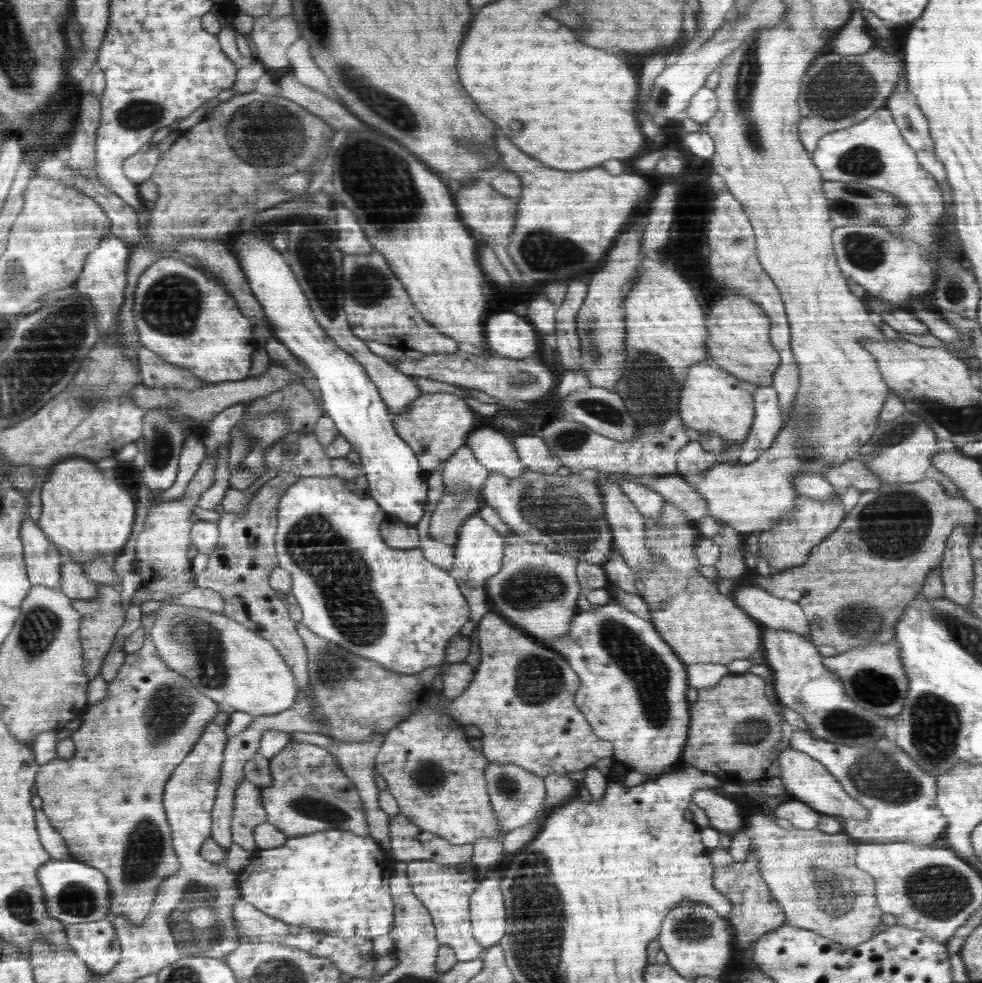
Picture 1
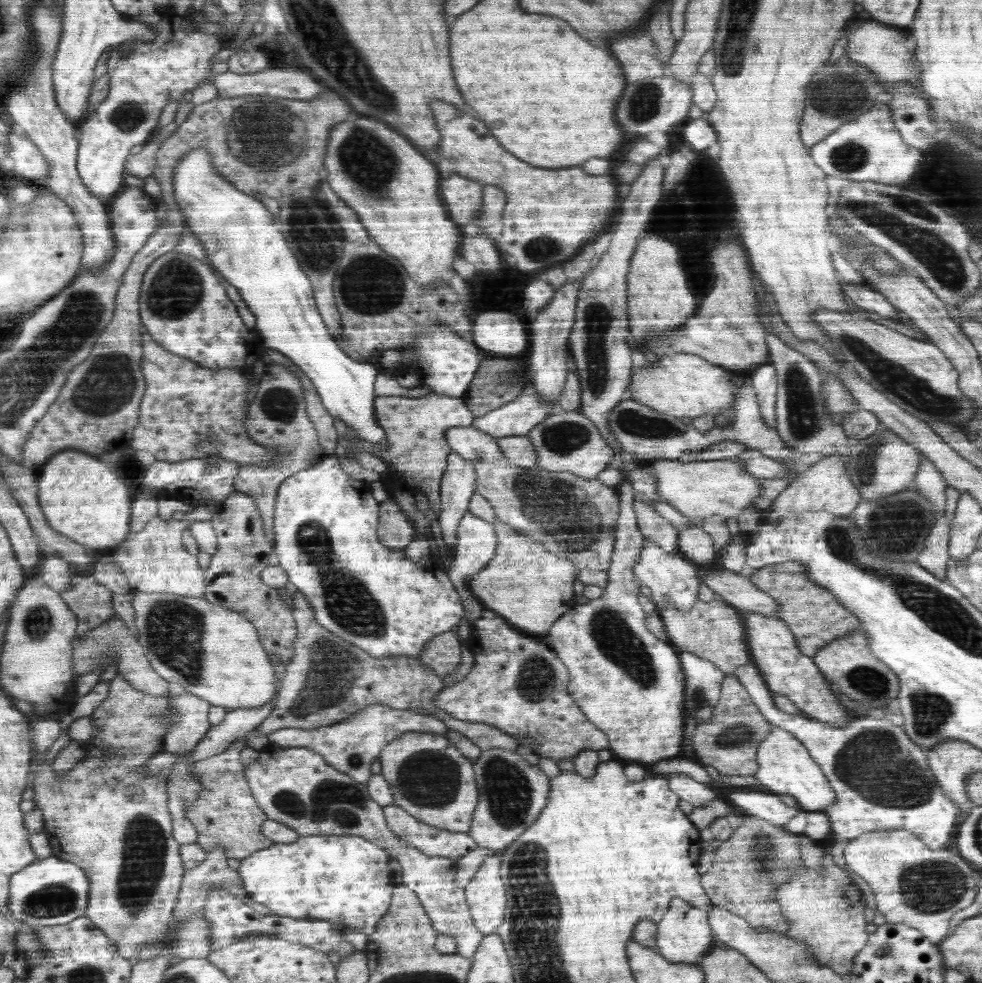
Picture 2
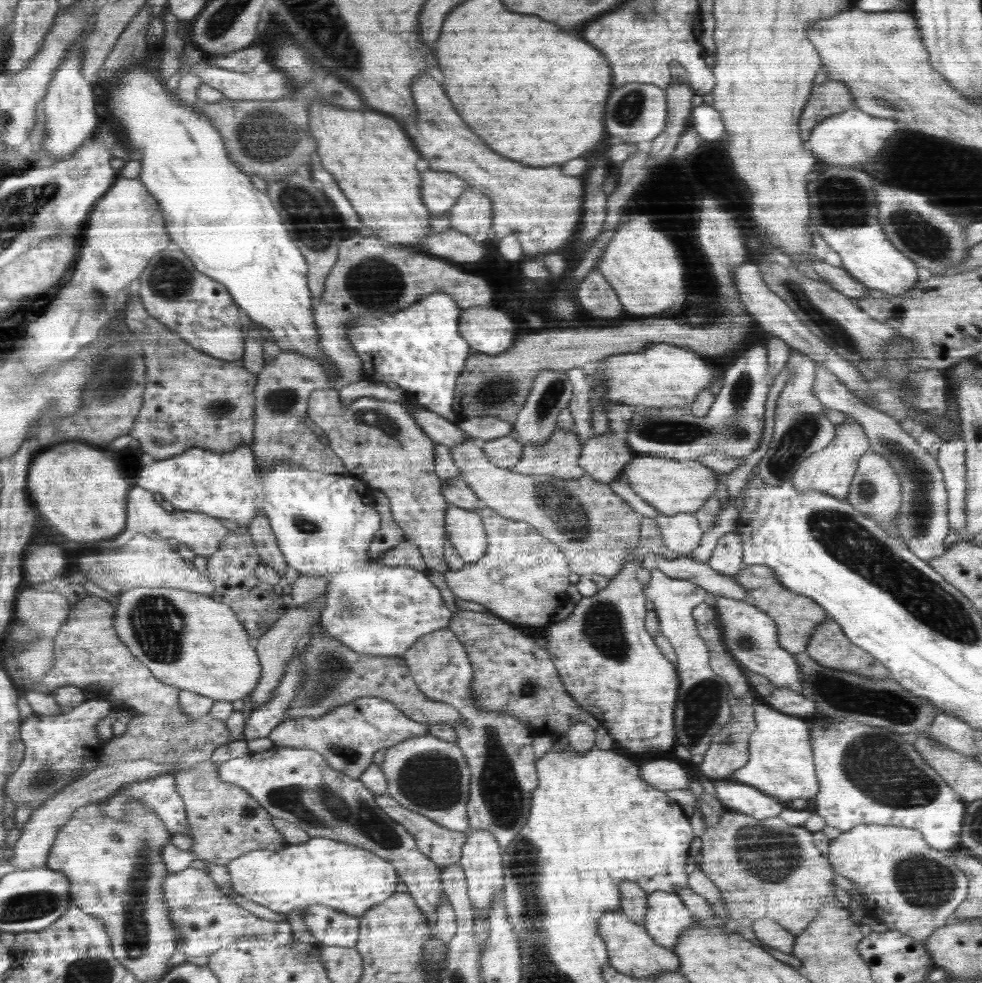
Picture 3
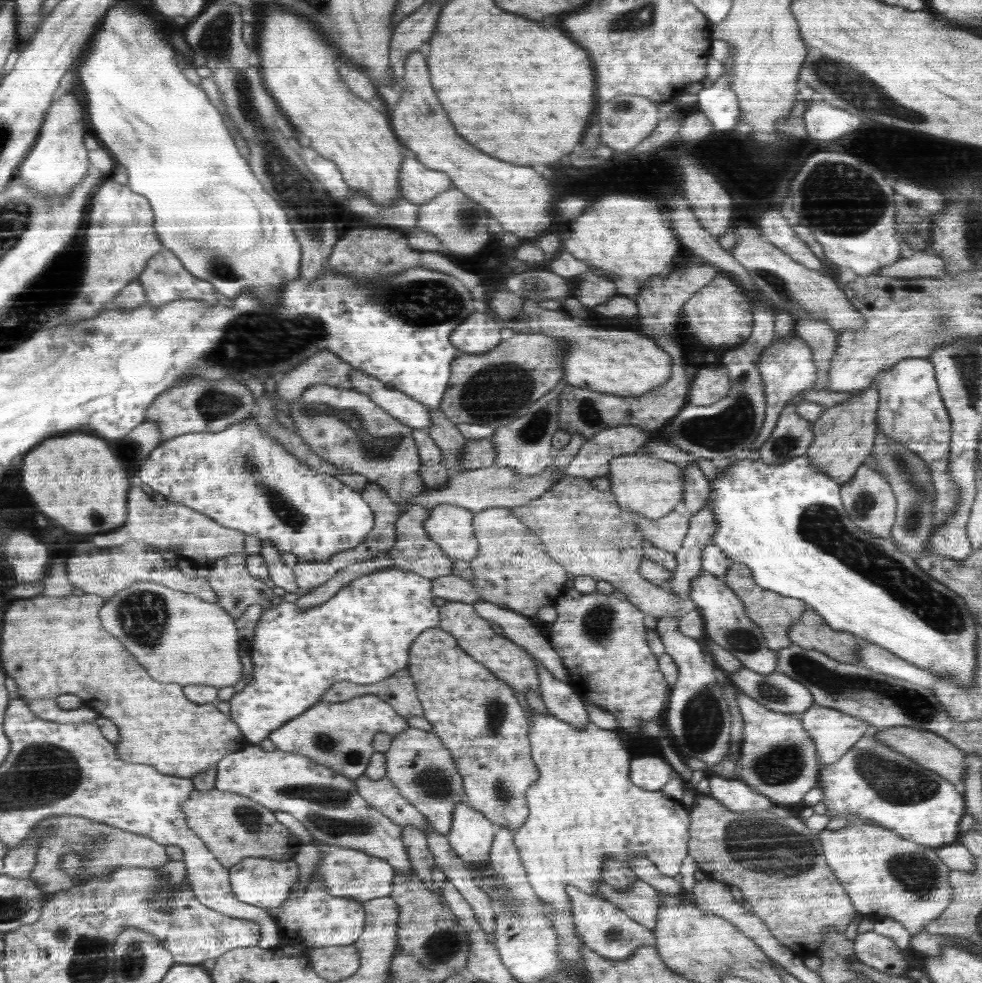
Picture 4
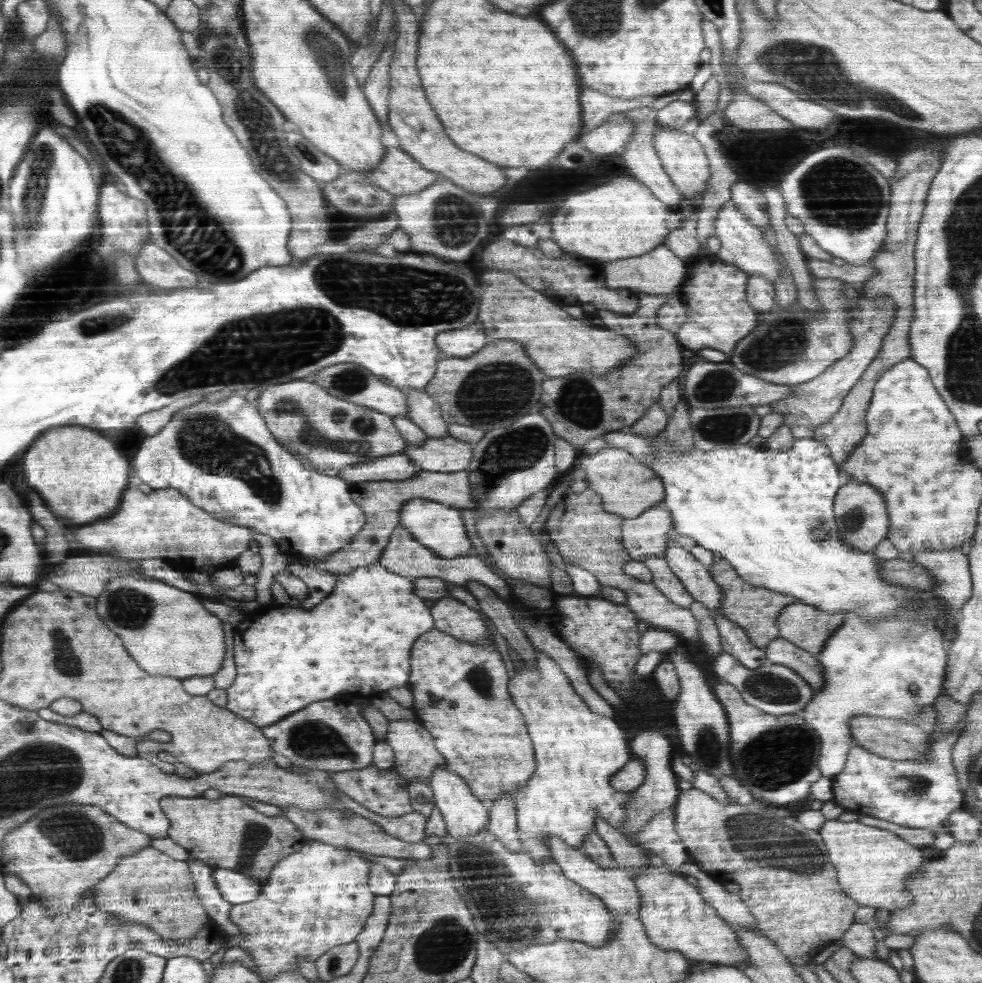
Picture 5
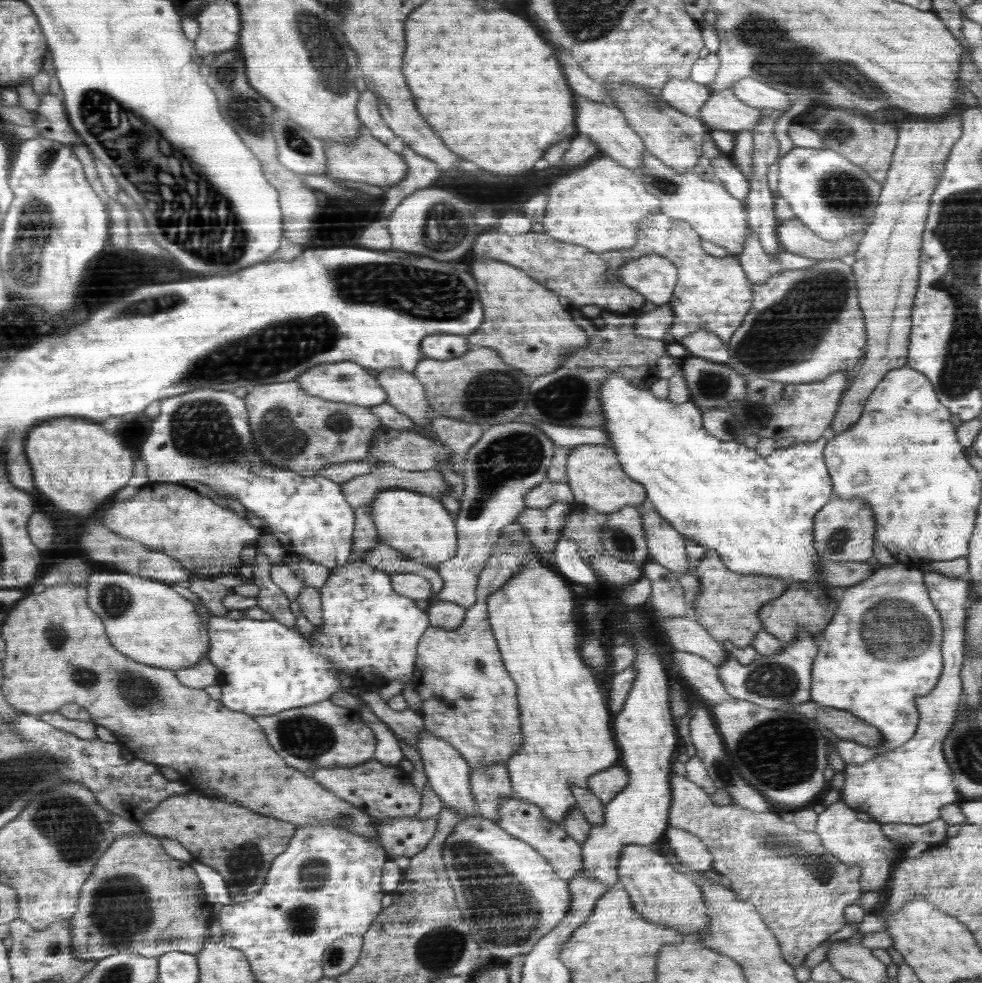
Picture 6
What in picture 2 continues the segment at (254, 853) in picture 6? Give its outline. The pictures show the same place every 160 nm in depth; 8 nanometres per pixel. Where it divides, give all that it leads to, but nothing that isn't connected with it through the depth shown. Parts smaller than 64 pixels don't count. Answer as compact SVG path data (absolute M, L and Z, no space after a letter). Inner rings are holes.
M244 739L228 746L224 752L196 762L193 772L201 777L202 792L194 798L194 802L184 804L184 817L199 832L197 845L206 852L222 848L227 858L243 859L255 852L270 848L273 841L261 831L268 814L257 804L252 788L245 776L244 766L240 762L240 751L246 748Z

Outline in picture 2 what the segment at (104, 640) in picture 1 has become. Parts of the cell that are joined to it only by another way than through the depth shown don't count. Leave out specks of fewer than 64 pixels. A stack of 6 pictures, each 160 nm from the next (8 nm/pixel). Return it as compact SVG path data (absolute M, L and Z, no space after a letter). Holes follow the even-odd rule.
M79 572L74 577L73 587L62 591L62 596L80 620L77 640L119 617L116 610L113 610L112 594L112 590L95 581L92 574Z

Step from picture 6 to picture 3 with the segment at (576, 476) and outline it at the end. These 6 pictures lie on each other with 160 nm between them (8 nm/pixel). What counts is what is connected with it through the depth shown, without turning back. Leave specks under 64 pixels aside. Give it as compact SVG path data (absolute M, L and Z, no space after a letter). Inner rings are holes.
M634 456L623 466L621 478L627 481L632 490L642 500L648 501L658 512L666 516L678 513L695 513L716 493L718 472L708 465L694 460L676 460L659 456Z

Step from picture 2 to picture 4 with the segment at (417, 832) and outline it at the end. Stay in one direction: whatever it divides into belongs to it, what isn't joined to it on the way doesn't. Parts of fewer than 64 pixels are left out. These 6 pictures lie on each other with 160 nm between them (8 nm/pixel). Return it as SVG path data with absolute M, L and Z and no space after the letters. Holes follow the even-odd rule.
M365 774L356 781L357 791L370 805L384 813L398 825L412 825L420 829L425 836L432 829L429 821L415 806L412 806L392 784L388 777L372 780Z

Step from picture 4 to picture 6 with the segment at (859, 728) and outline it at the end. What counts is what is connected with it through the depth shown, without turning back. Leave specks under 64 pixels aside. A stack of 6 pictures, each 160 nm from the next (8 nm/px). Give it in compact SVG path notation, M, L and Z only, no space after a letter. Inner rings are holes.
M897 563L878 569L865 581L847 587L839 602L836 616L818 639L820 646L814 659L812 673L812 702L851 712L860 720L875 726L882 732L884 744L880 748L866 748L857 741L838 739L831 731L824 730L827 740L825 752L830 753L830 764L835 772L844 771L844 765L864 764L877 756L902 747L917 734L920 722L914 700L926 696L940 682L942 671L942 626L937 608L930 601L919 568Z

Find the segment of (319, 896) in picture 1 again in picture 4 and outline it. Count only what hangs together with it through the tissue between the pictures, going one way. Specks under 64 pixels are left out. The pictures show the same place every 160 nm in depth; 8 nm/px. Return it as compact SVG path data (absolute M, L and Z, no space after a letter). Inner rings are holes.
M330 844L316 846L322 852L322 859L316 864L314 873L320 875L322 884L327 886L332 896L350 897L363 904L372 899L389 896L392 891L392 878L395 877L389 861L354 848ZM250 856L230 868L230 882L237 899L264 909L284 906L291 888L298 882L298 877L298 865L294 858L274 860Z

